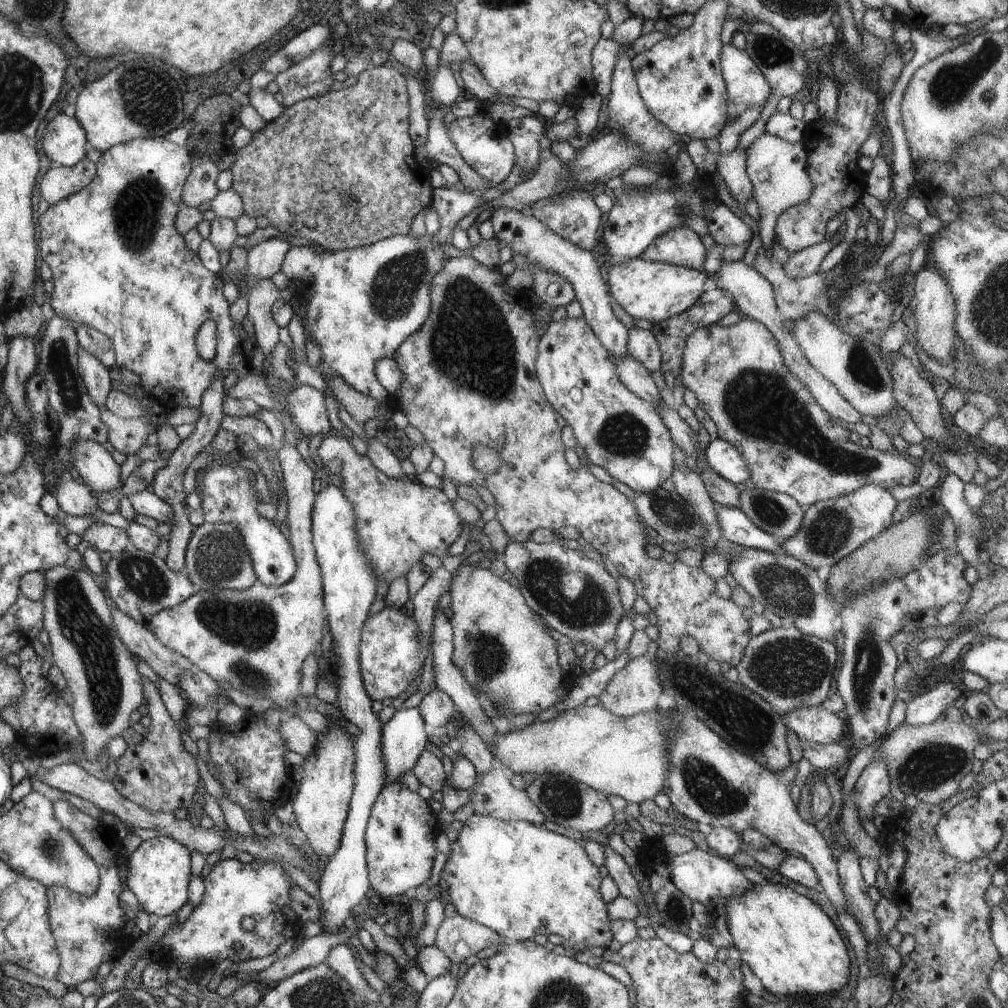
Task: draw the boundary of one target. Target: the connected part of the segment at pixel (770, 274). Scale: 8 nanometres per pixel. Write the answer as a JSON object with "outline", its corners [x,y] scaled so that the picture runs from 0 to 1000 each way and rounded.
{"outline":[[[754,246],[750,250],[750,256],[748,256],[747,265],[755,274],[758,274],[764,282],[766,282],[766,287],[768,288],[768,297],[774,310],[775,315],[780,319],[780,321],[785,322],[788,317],[792,315],[798,315],[802,310],[806,308],[812,308],[815,310],[821,317],[825,320],[827,315],[832,313],[827,313],[823,310],[823,290],[819,287],[819,273],[816,272],[804,272],[800,276],[785,276],[777,268],[777,264],[774,264],[772,258],[768,258],[766,254],[765,246]]]}

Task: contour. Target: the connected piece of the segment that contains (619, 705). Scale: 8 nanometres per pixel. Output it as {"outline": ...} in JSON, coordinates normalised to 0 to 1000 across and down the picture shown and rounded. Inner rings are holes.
{"outline":[[[647,638],[641,649],[625,655],[617,665],[611,667],[607,675],[603,677],[599,688],[593,690],[593,699],[605,704],[606,708],[619,710],[619,712],[653,701],[653,692],[659,687],[655,677],[655,659],[651,659],[653,644],[651,639]]]}

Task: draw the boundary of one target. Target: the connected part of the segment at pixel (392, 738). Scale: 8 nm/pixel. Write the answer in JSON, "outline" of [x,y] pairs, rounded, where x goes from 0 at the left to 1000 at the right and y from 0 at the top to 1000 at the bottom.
{"outline":[[[395,702],[379,722],[379,750],[383,758],[383,778],[396,776],[401,766],[410,765],[422,744],[426,723],[421,720],[417,702]]]}

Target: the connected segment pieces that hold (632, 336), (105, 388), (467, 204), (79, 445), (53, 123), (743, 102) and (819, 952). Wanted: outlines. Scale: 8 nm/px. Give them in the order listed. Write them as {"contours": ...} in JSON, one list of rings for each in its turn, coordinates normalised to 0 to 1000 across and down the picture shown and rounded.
{"contours":[[[[624,327],[623,348],[643,369],[656,369],[657,351],[654,339],[646,327]]],[[[77,343],[77,363],[89,397],[99,405],[106,405],[105,395],[111,389],[109,366],[97,355]]],[[[434,186],[429,190],[429,203],[437,213],[438,225],[433,233],[423,232],[419,236],[409,236],[405,233],[393,233],[383,236],[373,242],[361,244],[357,248],[321,248],[319,245],[290,244],[281,259],[279,270],[288,278],[284,293],[292,293],[300,300],[304,308],[304,317],[301,318],[304,333],[315,339],[319,347],[319,373],[333,371],[345,383],[358,391],[372,397],[384,396],[384,388],[375,379],[371,369],[371,361],[377,355],[390,355],[395,343],[419,324],[423,313],[427,311],[427,280],[438,268],[438,262],[444,258],[438,242],[446,242],[448,227],[452,221],[484,200],[478,190],[454,190],[446,187]]],[[[77,437],[71,442],[71,463],[93,490],[103,490],[121,483],[119,460],[99,438]]],[[[58,113],[44,127],[42,149],[55,160],[55,165],[72,165],[83,157],[85,133],[83,126],[65,113]]],[[[718,44],[716,54],[714,54],[714,63],[716,74],[721,88],[721,95],[733,107],[744,108],[748,105],[760,106],[764,101],[764,93],[766,93],[766,85],[762,83],[762,79],[756,74],[752,63],[748,63],[744,56],[739,50],[732,50],[727,44]]],[[[760,874],[761,878],[746,875],[746,883],[742,883],[732,891],[722,891],[720,895],[722,930],[726,938],[736,946],[736,952],[752,969],[758,981],[769,988],[794,988],[794,986],[815,988],[837,980],[844,967],[843,950],[831,921],[804,891],[776,877]]]]}

